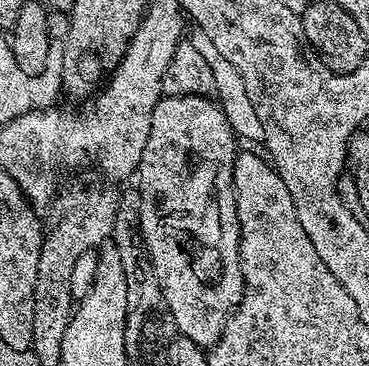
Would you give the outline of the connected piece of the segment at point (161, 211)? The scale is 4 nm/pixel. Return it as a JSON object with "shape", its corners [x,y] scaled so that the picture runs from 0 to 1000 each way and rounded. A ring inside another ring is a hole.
{"shape":[[[507,251],[499,260],[453,260],[436,265],[434,281],[417,295],[407,339],[407,383],[396,383],[390,423],[374,456],[374,478],[379,475],[379,508],[374,505],[379,604],[374,615],[379,642],[390,648],[396,702],[412,719],[412,746],[420,749],[423,770],[439,787],[439,809],[450,809],[450,831],[472,863],[480,904],[550,951],[583,945],[602,918],[607,893],[618,888],[623,861],[661,822],[661,757],[650,730],[650,582],[640,577],[640,522],[629,516],[629,470],[645,418],[640,393],[645,393],[645,377],[631,363],[591,276],[550,268],[547,260],[523,257],[523,251]]]}

